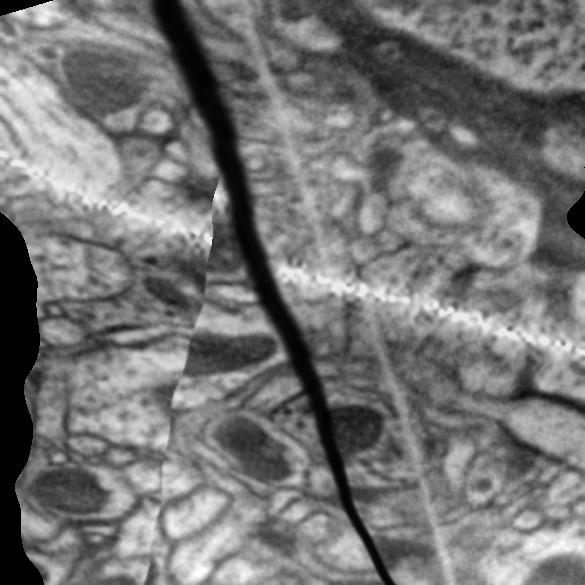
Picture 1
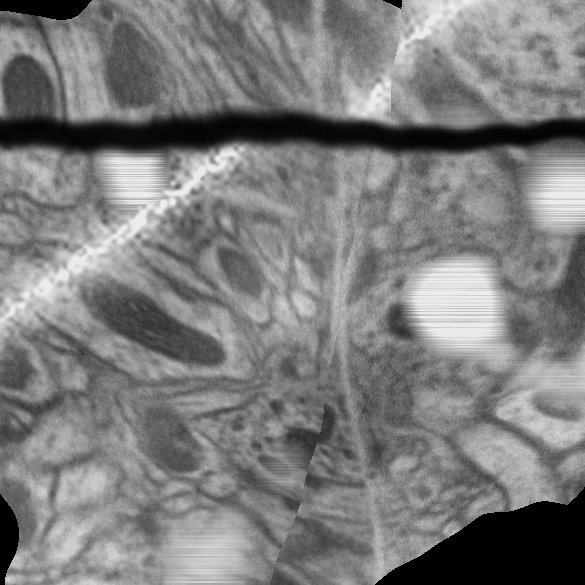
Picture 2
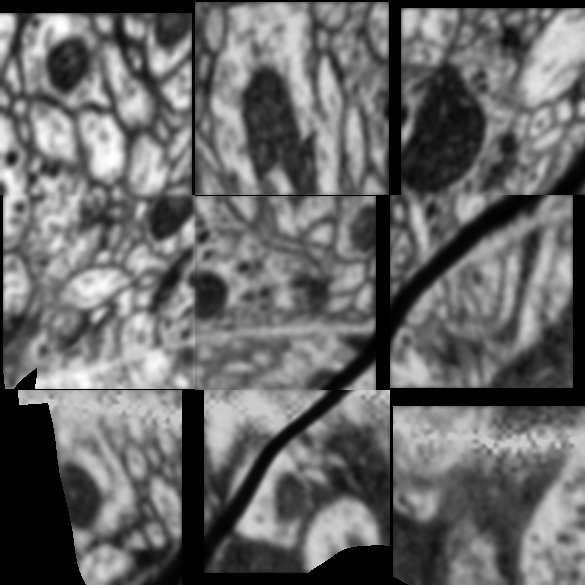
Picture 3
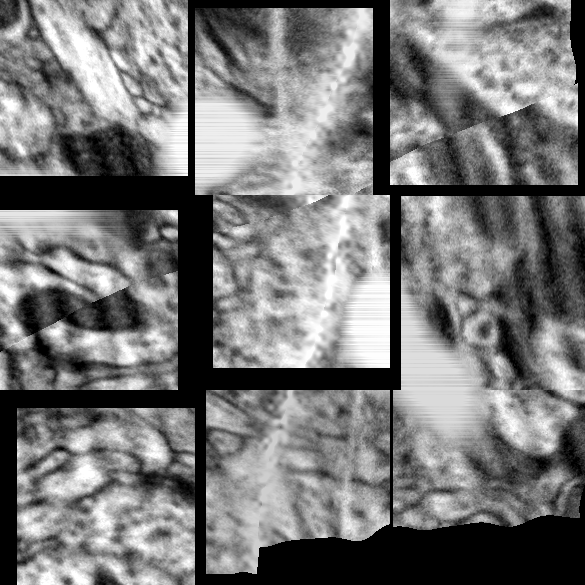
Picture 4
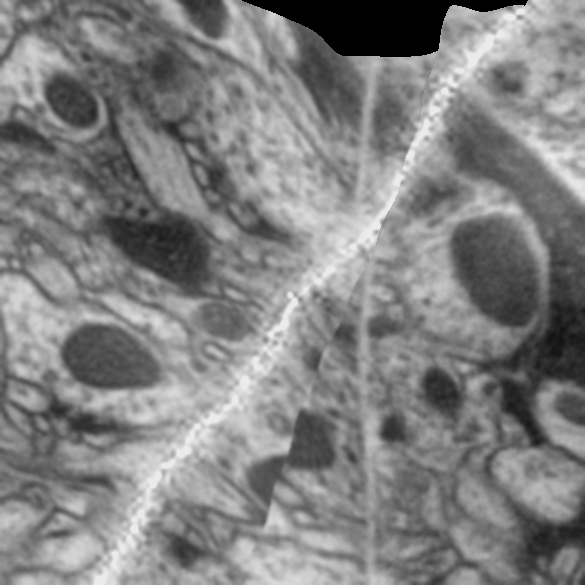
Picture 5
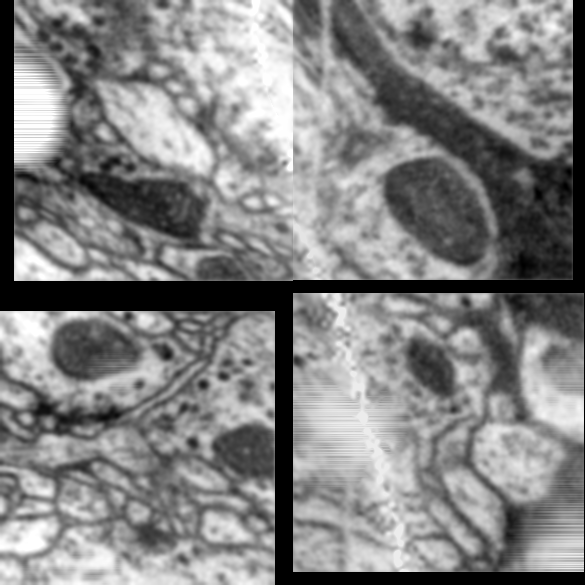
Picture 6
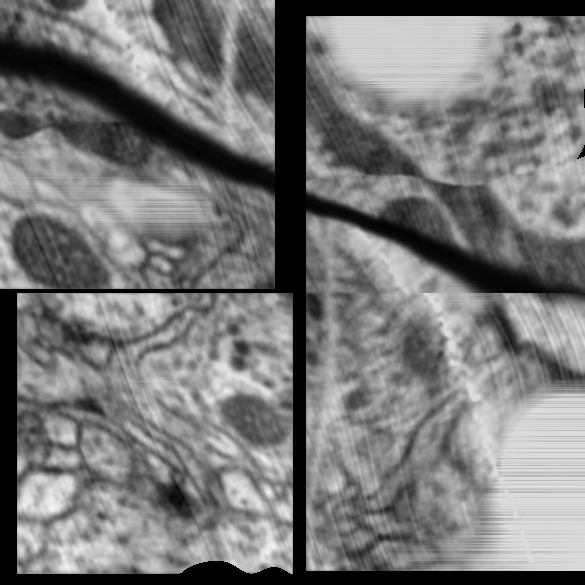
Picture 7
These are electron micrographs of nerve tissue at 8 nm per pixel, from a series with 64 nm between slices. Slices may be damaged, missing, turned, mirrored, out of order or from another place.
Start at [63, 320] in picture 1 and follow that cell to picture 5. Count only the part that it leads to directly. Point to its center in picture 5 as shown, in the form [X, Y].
[58, 280]

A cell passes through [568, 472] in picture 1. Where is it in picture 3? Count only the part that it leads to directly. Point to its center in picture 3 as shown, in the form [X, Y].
[167, 503]

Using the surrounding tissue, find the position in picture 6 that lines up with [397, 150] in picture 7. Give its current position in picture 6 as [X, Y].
[444, 103]

